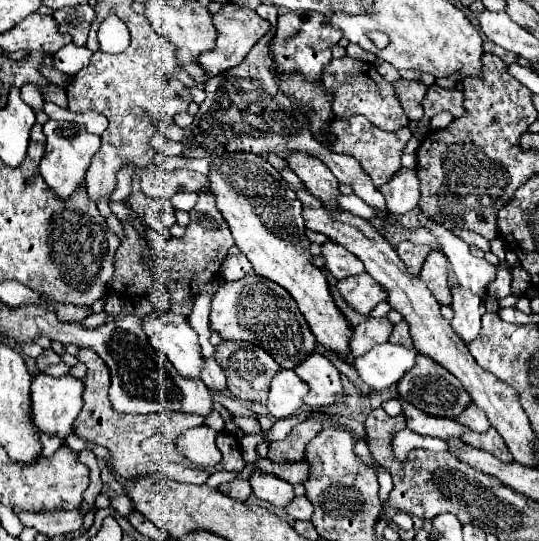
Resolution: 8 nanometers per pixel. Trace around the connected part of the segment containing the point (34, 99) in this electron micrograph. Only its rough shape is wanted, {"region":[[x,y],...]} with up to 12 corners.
{"region":[[24,86],[24,100],[36,114],[44,112],[46,100],[34,86]]}

